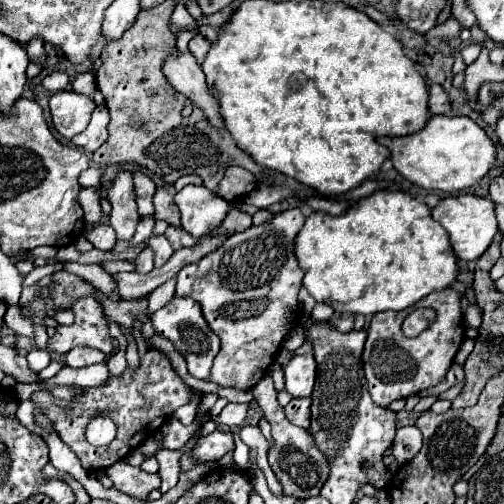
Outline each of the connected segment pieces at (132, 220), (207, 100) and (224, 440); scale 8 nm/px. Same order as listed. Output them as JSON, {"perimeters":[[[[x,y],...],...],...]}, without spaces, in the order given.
{"perimeters":[[[[127,170],[117,172],[117,178],[109,186],[107,200],[113,206],[109,224],[115,228],[117,238],[129,240],[135,234],[135,226],[139,222],[139,212],[137,212],[137,204],[135,204],[135,194],[133,194],[133,180]]],[[[191,52],[171,54],[163,66],[163,72],[165,72],[167,80],[171,82],[171,86],[175,86],[175,90],[179,90],[187,98],[191,98],[191,102],[195,102],[203,110],[203,114],[207,114],[207,120],[211,122],[211,126],[225,128],[223,116],[219,114],[219,102],[215,102],[215,98],[207,86],[205,74],[203,74],[201,66],[195,62]]],[[[215,430],[213,434],[201,436],[197,440],[197,444],[193,448],[193,454],[195,454],[195,458],[201,458],[201,460],[219,460],[231,450],[235,450],[233,434],[231,432],[225,434],[225,432]]]]}

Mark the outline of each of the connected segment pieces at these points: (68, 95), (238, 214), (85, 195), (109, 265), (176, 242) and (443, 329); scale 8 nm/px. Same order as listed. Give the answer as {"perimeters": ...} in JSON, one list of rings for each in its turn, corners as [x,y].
{"perimeters":[[[[71,90],[57,92],[49,98],[53,126],[67,140],[71,140],[73,136],[77,136],[87,128],[93,108],[95,104],[87,96],[75,94]]],[[[231,208],[231,212],[227,214],[227,218],[225,218],[225,222],[229,220],[229,230],[225,230],[225,232],[243,232],[243,230],[247,230],[249,226],[251,226],[251,216],[249,214],[245,214],[245,212],[241,212],[239,208]]],[[[81,188],[79,190],[79,204],[85,212],[85,222],[89,224],[101,224],[107,222],[107,218],[101,214],[101,192],[97,188]]],[[[111,260],[111,262],[103,262],[101,264],[109,274],[117,274],[117,272],[133,272],[135,270],[135,266],[133,264],[125,264],[125,262],[121,262],[121,260]]],[[[169,226],[169,228],[165,230],[165,238],[171,242],[173,250],[179,250],[179,248],[197,244],[197,238],[193,238],[191,234],[187,234],[183,228],[173,228],[173,226]]],[[[453,288],[433,292],[427,296],[427,308],[437,310],[437,318],[417,338],[405,338],[401,332],[403,320],[415,310],[413,306],[399,314],[383,312],[371,318],[363,350],[363,370],[369,382],[369,394],[375,404],[389,406],[399,398],[415,396],[429,386],[439,384],[453,364],[453,358],[465,338],[465,322],[459,308],[459,294]]]]}

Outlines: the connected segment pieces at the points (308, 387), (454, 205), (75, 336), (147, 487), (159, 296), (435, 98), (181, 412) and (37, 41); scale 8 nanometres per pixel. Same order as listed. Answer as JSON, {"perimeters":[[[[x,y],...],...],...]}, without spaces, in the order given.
{"perimeters":[[[[303,354],[293,356],[293,360],[283,368],[285,372],[285,388],[295,398],[309,398],[315,384],[315,356]]],[[[457,194],[457,196],[447,196],[443,198],[435,208],[433,208],[433,218],[445,226],[445,230],[451,236],[453,250],[457,258],[465,262],[479,260],[481,254],[491,246],[495,232],[499,232],[497,216],[495,216],[495,204],[487,198],[473,196],[473,194]]],[[[79,298],[71,306],[75,322],[71,326],[59,326],[55,336],[49,340],[49,350],[67,354],[75,346],[89,346],[97,350],[113,350],[107,330],[107,320],[103,318],[103,308],[95,298]]],[[[123,460],[115,462],[115,466],[109,466],[105,472],[119,492],[125,492],[141,500],[145,500],[151,490],[157,490],[161,486],[161,476],[157,472],[143,472],[141,468],[135,468]]],[[[175,278],[167,280],[167,284],[159,286],[159,290],[155,290],[155,292],[151,292],[147,296],[147,300],[149,300],[149,314],[159,310],[163,304],[167,304],[173,298],[173,294],[175,294]]],[[[441,84],[429,86],[429,112],[439,114],[431,116],[425,130],[415,132],[411,136],[401,138],[381,138],[379,142],[391,150],[391,162],[395,170],[413,184],[419,184],[427,190],[443,190],[443,192],[459,192],[477,184],[497,160],[495,144],[485,134],[481,126],[477,126],[467,116],[455,116],[451,112],[451,100]]],[[[191,390],[191,394],[195,394],[195,396],[191,396],[191,400],[175,412],[175,418],[181,420],[183,424],[191,424],[195,420],[195,410],[197,410],[197,404],[199,404],[199,398],[201,398],[199,390]]],[[[33,38],[25,50],[27,50],[27,54],[29,54],[29,58],[31,58],[33,62],[39,62],[39,60],[43,58],[43,54],[45,54],[43,40],[41,40],[41,38]]]]}

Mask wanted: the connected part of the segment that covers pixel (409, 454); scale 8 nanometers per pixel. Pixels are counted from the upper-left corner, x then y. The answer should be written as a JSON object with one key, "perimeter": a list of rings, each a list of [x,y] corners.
{"perimeter":[[[401,426],[397,428],[397,436],[393,440],[393,456],[399,464],[409,462],[421,450],[421,432],[417,426]]]}

